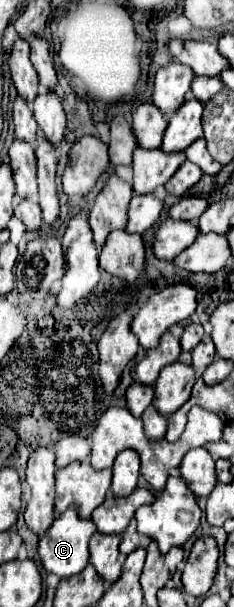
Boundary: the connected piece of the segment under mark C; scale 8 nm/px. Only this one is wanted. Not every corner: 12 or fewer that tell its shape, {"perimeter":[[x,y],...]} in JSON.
{"perimeter":[[68,507],[40,537],[38,555],[60,579],[88,565],[96,525]]}

